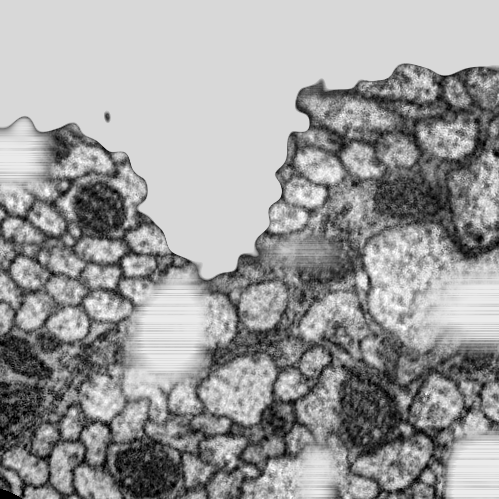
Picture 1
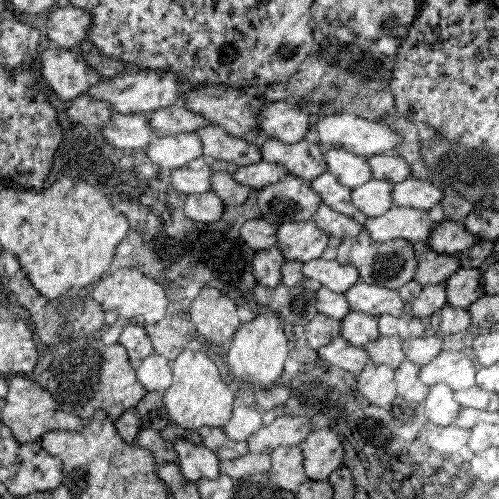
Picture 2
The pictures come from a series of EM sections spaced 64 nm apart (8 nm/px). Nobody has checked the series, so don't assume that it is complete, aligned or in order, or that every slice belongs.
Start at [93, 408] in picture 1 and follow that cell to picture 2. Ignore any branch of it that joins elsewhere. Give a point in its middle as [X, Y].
[322, 452]

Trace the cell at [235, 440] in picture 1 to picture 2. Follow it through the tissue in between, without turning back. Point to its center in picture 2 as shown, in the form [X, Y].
[196, 462]

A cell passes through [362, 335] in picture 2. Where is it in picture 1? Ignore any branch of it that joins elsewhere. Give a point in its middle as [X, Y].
[101, 278]

